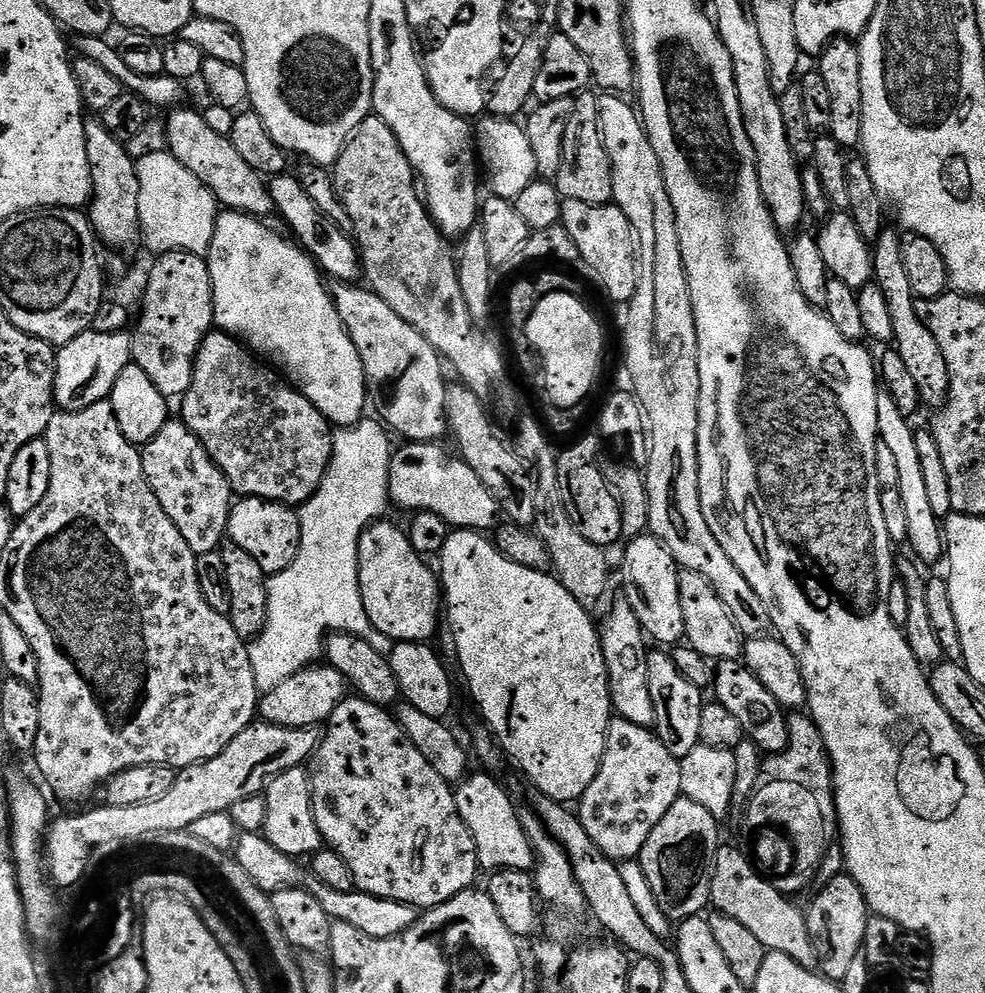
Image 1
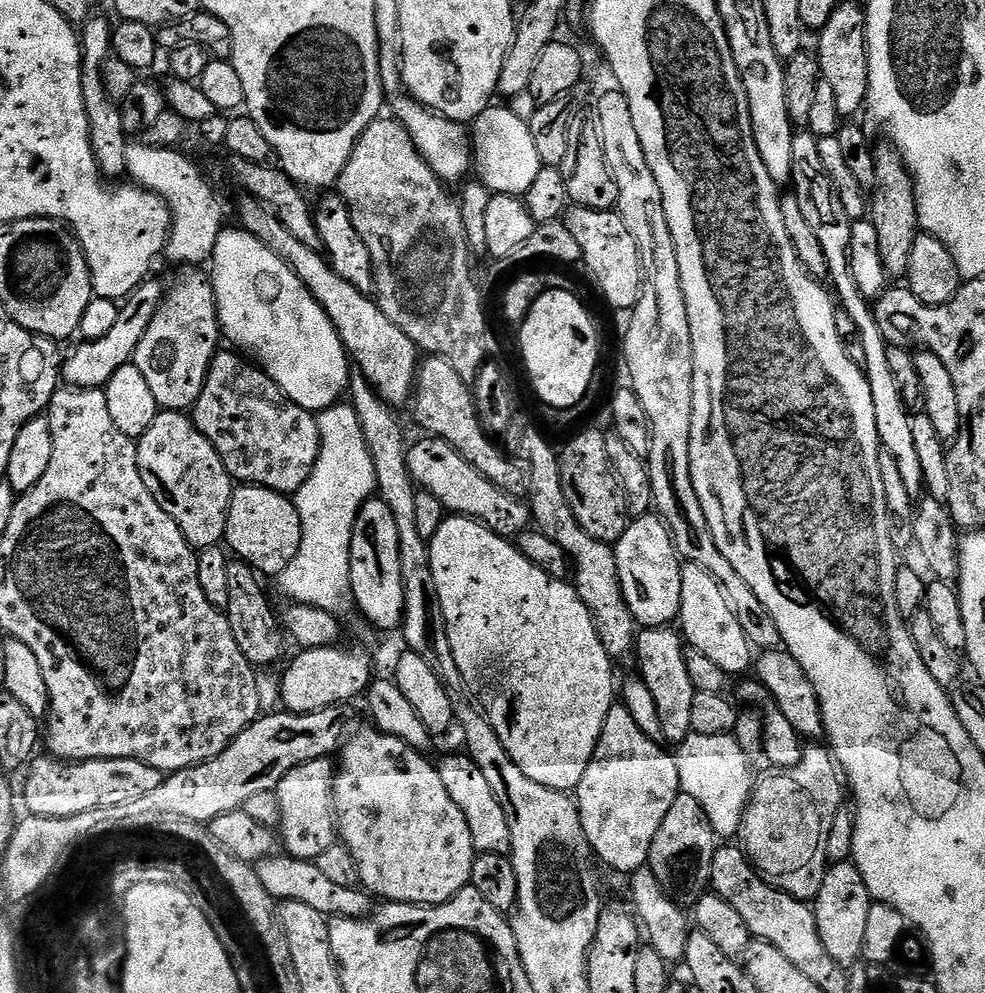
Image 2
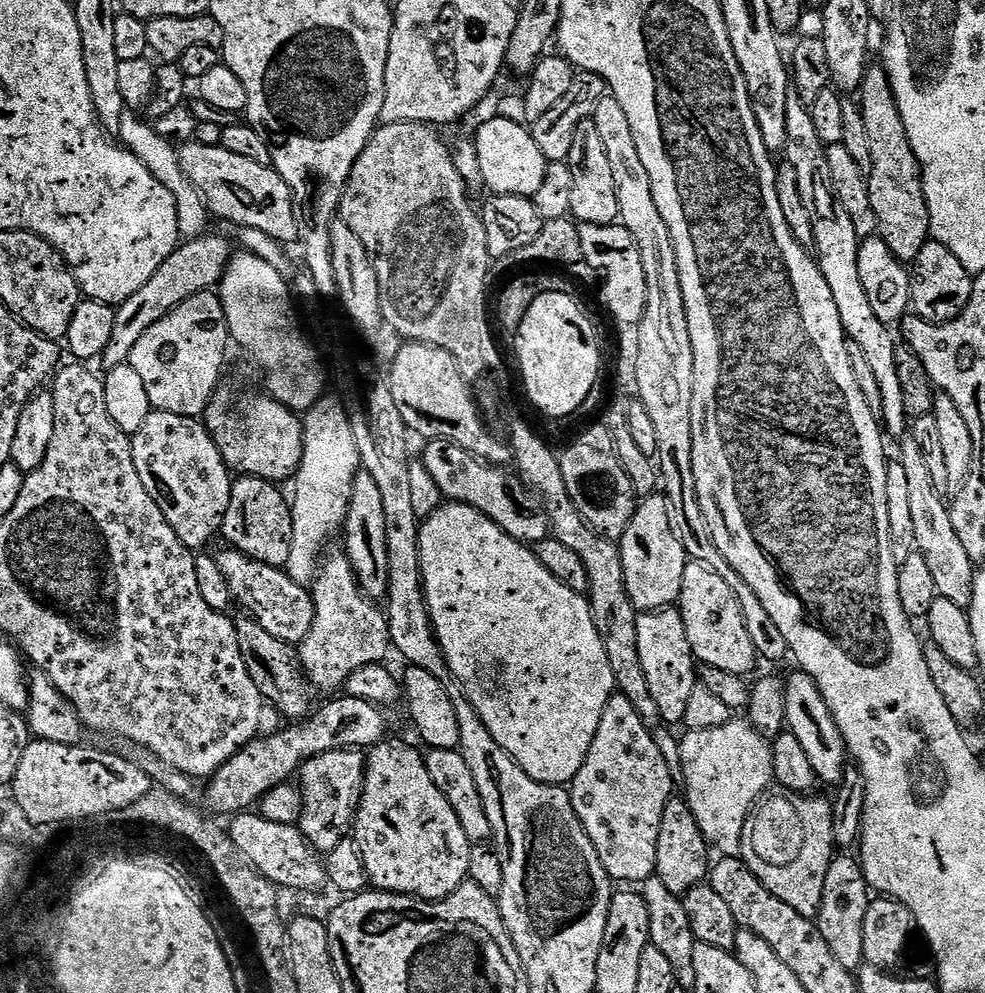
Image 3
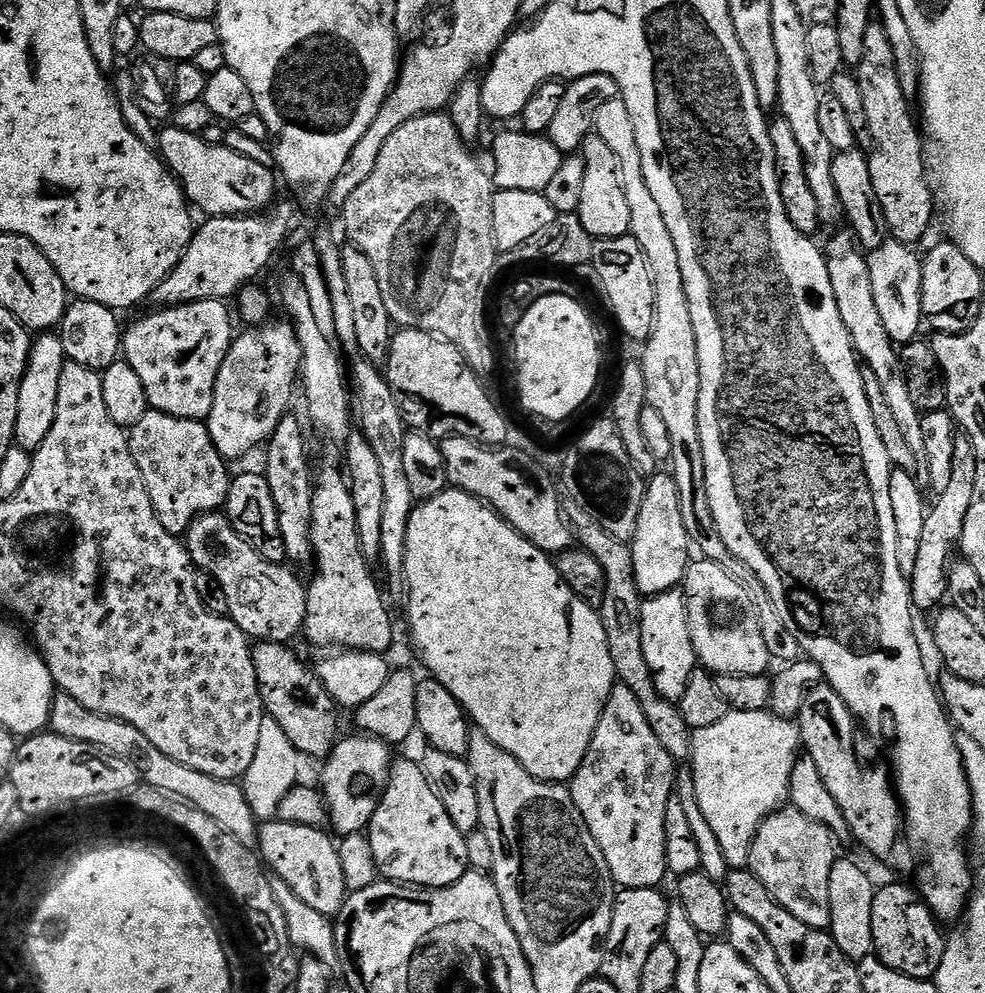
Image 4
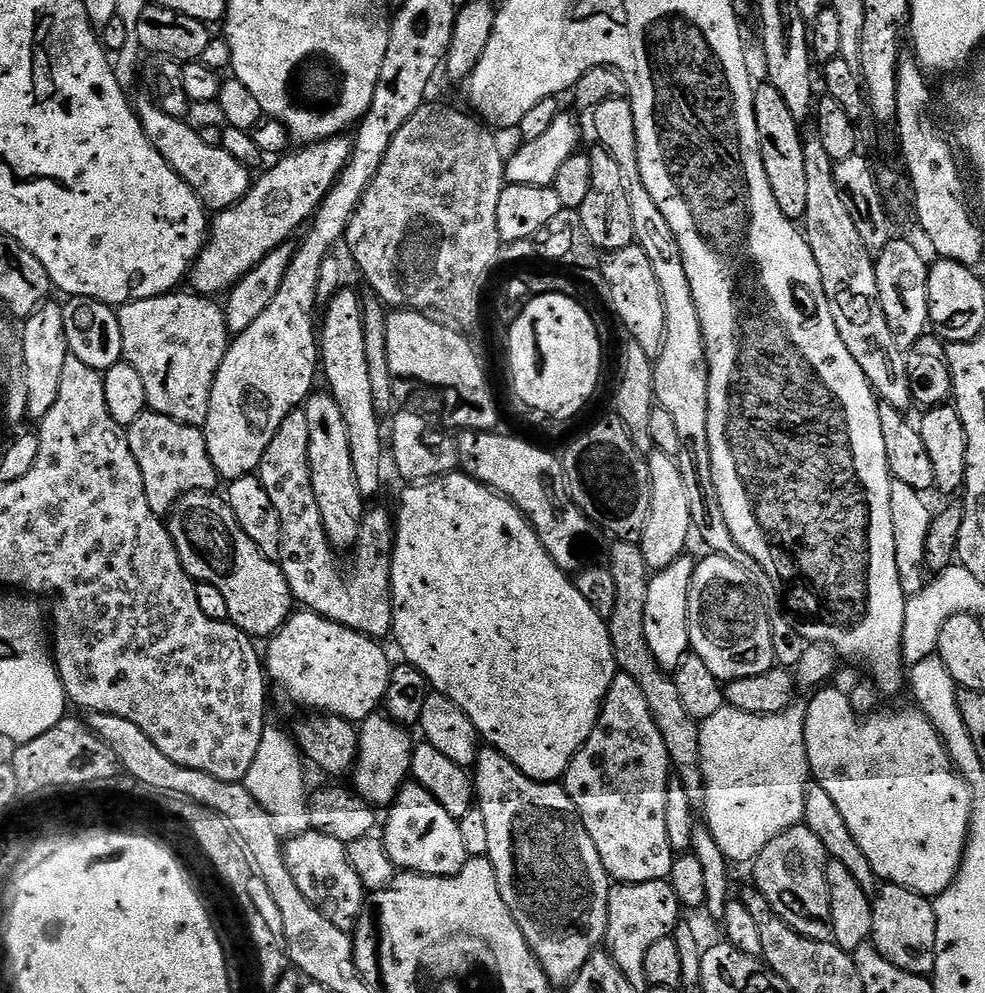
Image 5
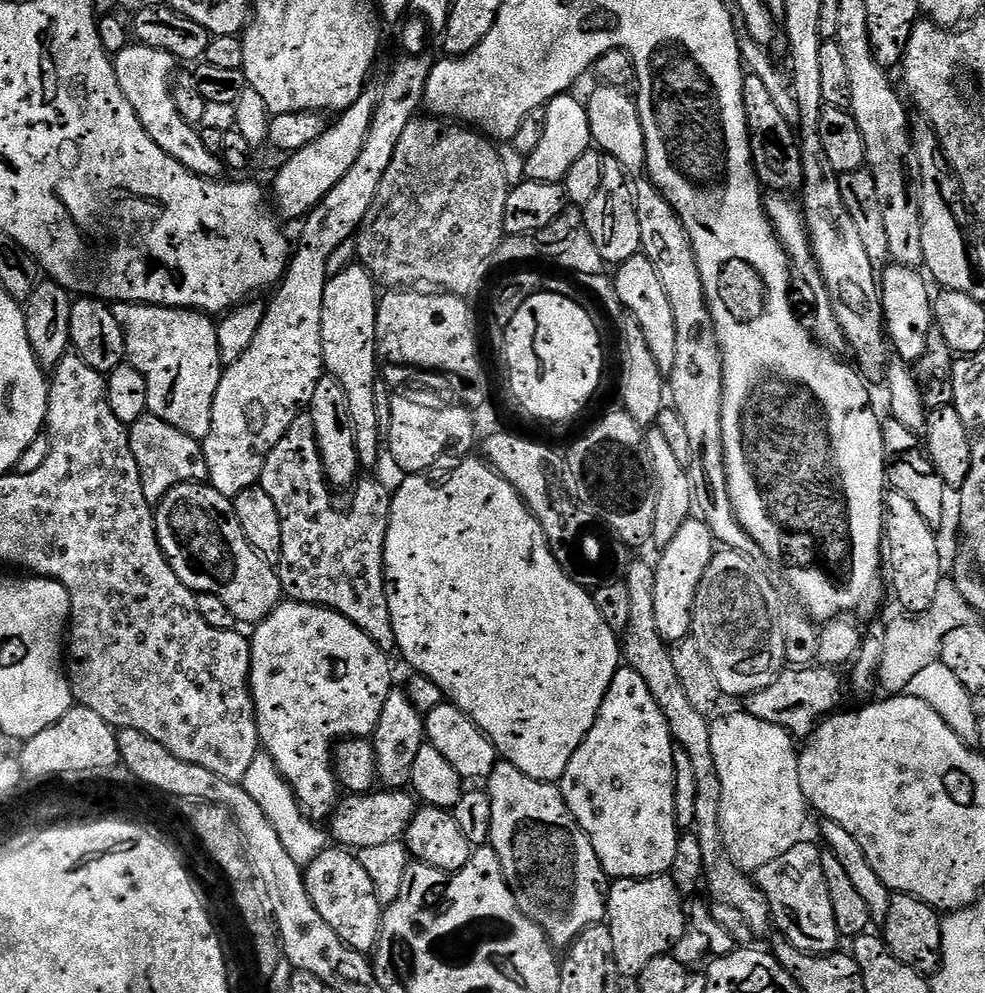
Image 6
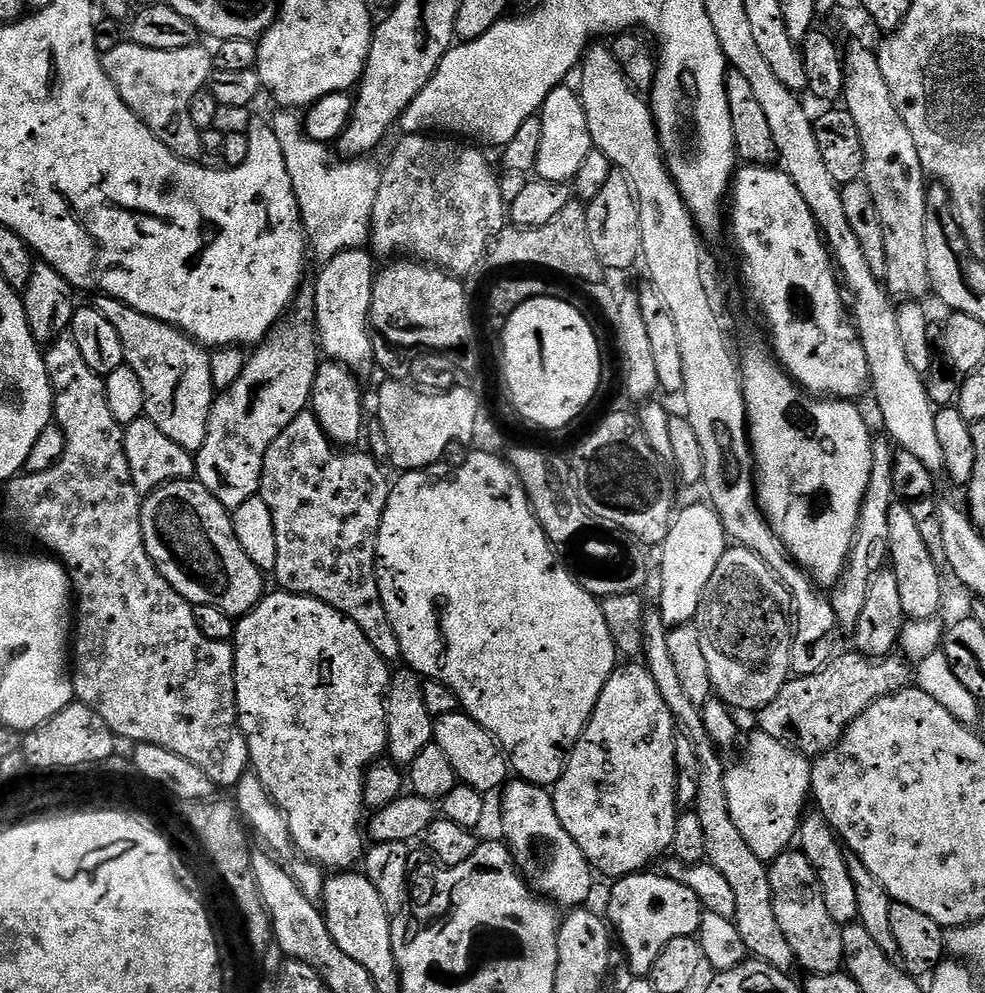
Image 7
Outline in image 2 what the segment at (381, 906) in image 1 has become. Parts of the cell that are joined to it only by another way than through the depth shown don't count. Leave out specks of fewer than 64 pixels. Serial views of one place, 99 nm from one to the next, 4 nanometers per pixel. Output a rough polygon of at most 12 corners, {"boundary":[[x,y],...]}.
{"boundary":[[273,854],[255,864],[266,894],[329,918],[363,920],[374,900],[315,862]]}

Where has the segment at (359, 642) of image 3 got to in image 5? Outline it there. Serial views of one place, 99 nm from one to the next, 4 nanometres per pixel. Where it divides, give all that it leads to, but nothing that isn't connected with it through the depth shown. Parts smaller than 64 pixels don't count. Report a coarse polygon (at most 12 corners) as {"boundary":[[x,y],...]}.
{"boundary":[[327,390],[302,410],[310,486],[332,547],[351,549],[366,498],[342,410]]}

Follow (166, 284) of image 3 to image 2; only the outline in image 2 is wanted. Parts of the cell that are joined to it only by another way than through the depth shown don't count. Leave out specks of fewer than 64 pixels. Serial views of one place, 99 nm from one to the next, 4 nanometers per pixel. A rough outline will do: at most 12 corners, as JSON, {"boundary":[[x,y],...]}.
{"boundary":[[149,278],[123,301],[106,338],[77,343],[63,383],[104,388],[135,357],[165,285]]}

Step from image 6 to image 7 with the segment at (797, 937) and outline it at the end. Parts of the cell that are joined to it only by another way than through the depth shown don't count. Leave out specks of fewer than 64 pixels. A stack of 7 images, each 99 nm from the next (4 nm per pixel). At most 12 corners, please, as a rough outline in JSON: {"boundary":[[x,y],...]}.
{"boundary":[[799,850],[768,864],[774,918],[808,974],[844,968],[814,866]]}

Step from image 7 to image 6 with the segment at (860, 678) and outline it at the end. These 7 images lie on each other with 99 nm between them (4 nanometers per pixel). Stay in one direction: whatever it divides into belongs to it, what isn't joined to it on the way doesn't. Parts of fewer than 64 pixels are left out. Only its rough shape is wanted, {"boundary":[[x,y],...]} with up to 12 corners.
{"boundary":[[785,667],[743,711],[811,737],[841,707],[837,669]]}

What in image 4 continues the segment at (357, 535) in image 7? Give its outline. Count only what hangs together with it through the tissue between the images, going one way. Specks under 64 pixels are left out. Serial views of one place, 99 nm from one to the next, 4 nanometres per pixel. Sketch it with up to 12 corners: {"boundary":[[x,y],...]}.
{"boundary":[[285,414],[266,441],[286,557],[313,563],[304,428]]}

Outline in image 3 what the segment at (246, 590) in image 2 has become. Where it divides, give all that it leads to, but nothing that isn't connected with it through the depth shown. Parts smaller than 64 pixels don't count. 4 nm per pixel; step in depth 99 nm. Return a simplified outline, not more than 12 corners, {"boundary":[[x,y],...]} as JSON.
{"boundary":[[235,621],[242,662],[288,722],[307,721],[318,689],[297,645]]}

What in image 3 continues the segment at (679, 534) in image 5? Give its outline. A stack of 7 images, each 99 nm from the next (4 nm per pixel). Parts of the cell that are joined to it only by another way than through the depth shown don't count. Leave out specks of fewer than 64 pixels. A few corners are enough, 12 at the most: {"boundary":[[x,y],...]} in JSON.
{"boundary":[[643,497],[618,543],[637,613],[673,607],[690,557],[668,497]]}

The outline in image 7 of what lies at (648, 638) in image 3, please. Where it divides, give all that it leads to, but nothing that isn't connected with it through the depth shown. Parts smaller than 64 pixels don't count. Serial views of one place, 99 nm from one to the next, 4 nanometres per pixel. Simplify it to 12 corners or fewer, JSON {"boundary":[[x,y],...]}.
{"boundary":[[711,503],[681,507],[660,552],[669,628],[695,621],[730,547]]}

